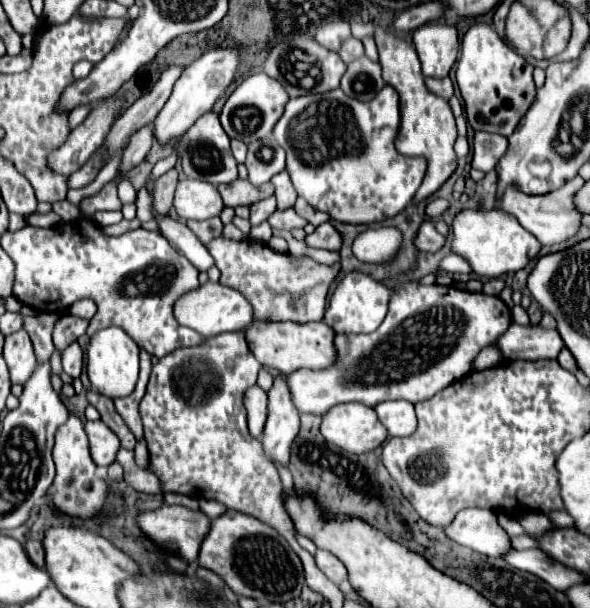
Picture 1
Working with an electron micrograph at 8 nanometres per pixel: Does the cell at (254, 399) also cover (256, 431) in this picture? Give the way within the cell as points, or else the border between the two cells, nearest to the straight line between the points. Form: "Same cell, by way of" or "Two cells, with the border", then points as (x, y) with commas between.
Same cell, by way of (256, 415)

